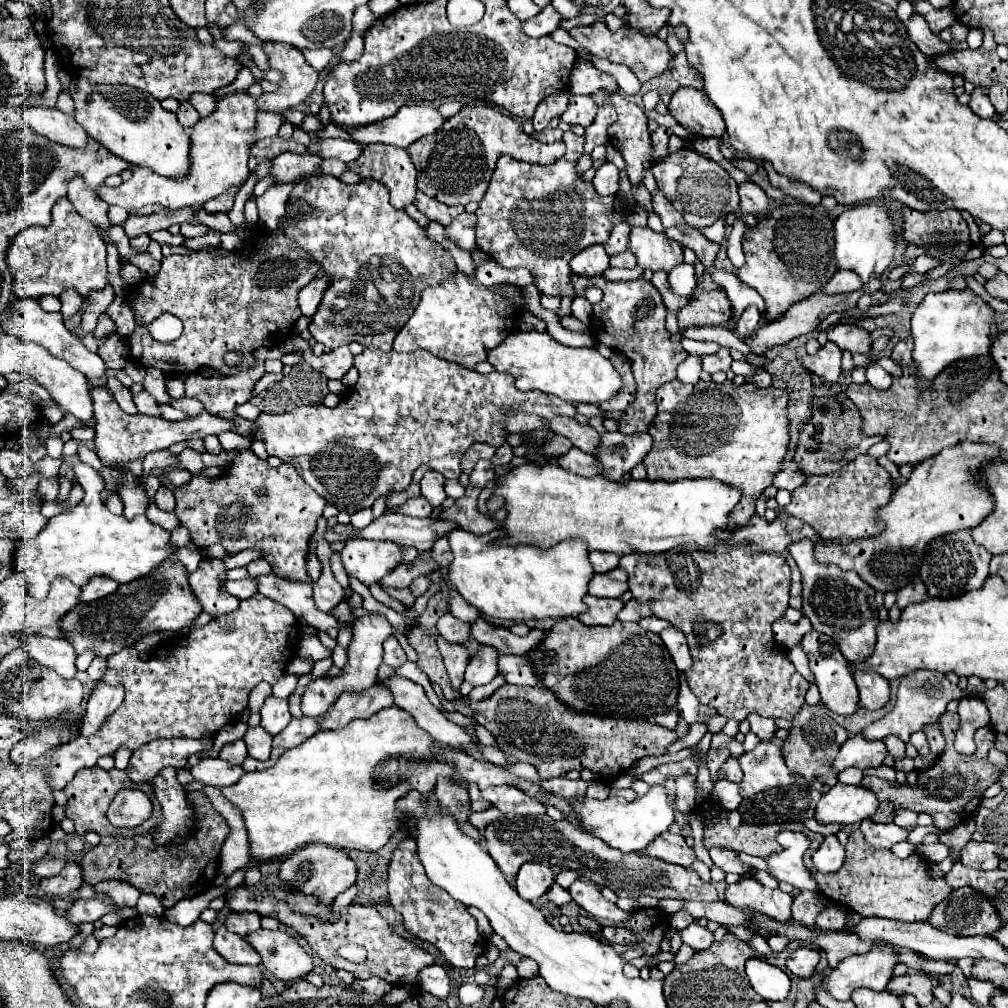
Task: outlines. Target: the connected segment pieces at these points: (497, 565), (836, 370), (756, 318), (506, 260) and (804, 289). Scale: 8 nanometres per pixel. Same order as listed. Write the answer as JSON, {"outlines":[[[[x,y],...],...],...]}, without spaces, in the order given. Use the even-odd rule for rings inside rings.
{"outlines":[[[[464,529],[448,533],[452,563],[448,567],[448,581],[458,593],[488,619],[528,621],[528,619],[562,619],[578,617],[586,611],[582,597],[588,593],[588,581],[594,575],[586,561],[586,543],[578,539],[560,541],[550,549],[536,545],[492,547],[490,541],[498,531],[476,535]]],[[[830,341],[816,355],[802,357],[802,365],[814,375],[822,377],[826,383],[838,381],[838,375],[842,373],[840,361],[842,361],[842,351],[836,345],[830,345]]],[[[758,307],[746,309],[746,313],[740,317],[740,321],[738,321],[738,325],[736,325],[736,335],[742,337],[742,339],[754,335],[756,329],[760,327],[760,319],[762,319],[762,315],[760,315]]],[[[566,131],[564,143],[564,157],[548,167],[516,161],[508,155],[498,159],[488,191],[476,211],[476,241],[478,247],[502,267],[528,269],[540,293],[574,299],[568,261],[590,245],[606,243],[612,227],[620,221],[646,227],[648,213],[640,205],[632,207],[622,201],[620,211],[616,211],[616,197],[602,197],[590,183],[582,181],[576,173],[576,161],[584,153],[584,135]]],[[[792,203],[786,207],[778,207],[772,213],[768,213],[752,231],[744,237],[744,255],[746,263],[738,269],[738,279],[742,279],[746,285],[756,289],[762,299],[766,301],[766,319],[774,321],[782,317],[794,303],[814,295],[816,291],[830,281],[830,277],[836,273],[834,265],[834,223],[828,217],[824,209],[814,209],[804,203]]]]}

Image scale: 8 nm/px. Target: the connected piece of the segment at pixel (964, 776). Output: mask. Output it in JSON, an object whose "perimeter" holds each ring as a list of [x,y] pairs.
{"perimeter":[[[946,711],[942,715],[942,719],[938,719],[942,735],[946,739],[946,749],[940,753],[940,757],[936,759],[936,763],[926,769],[920,771],[916,785],[908,785],[908,783],[898,783],[898,781],[884,781],[880,777],[864,777],[862,779],[862,787],[870,789],[876,793],[880,807],[876,811],[874,817],[870,817],[870,821],[876,823],[892,823],[894,815],[900,807],[916,811],[916,813],[928,813],[934,819],[934,827],[938,829],[952,829],[958,823],[962,823],[964,819],[972,817],[974,811],[978,809],[984,791],[998,781],[998,771],[996,767],[988,761],[988,749],[994,747],[994,739],[996,739],[996,731],[992,727],[980,727],[974,735],[976,741],[976,753],[974,755],[962,755],[954,749],[954,713]]]}

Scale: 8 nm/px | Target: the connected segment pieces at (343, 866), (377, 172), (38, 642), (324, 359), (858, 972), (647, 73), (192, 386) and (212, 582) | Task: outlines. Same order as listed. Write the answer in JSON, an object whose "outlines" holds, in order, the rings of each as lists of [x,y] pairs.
{"outlines":[[[[308,845],[282,861],[278,877],[290,891],[314,895],[322,907],[330,907],[336,895],[354,885],[356,863],[346,855],[346,851],[338,851],[328,845]]],[[[372,143],[366,145],[362,155],[348,165],[362,177],[382,181],[388,191],[392,205],[404,209],[414,201],[416,195],[416,167],[406,149],[394,145]]],[[[22,635],[22,647],[30,653],[34,661],[38,661],[44,667],[54,669],[66,679],[72,679],[76,675],[76,653],[74,647],[66,639],[50,639],[40,635]]],[[[292,331],[290,337],[288,337],[288,341],[292,343],[294,353],[296,353],[296,351],[302,351],[302,359],[304,359],[310,367],[314,367],[316,371],[324,373],[328,379],[342,379],[342,377],[348,373],[348,369],[354,365],[354,355],[350,353],[350,349],[348,349],[346,345],[334,349],[332,353],[322,353],[320,357],[316,357],[316,355],[310,351],[308,341],[304,341],[304,339],[300,337],[300,333]]],[[[876,947],[866,955],[846,957],[828,975],[826,991],[838,1001],[848,1001],[852,991],[862,987],[884,991],[886,983],[892,979],[892,969],[896,963],[898,959],[888,947]]],[[[598,21],[590,27],[572,27],[568,31],[582,47],[586,47],[590,53],[594,53],[596,57],[602,57],[602,59],[608,59],[612,63],[622,63],[626,67],[630,67],[636,77],[640,79],[640,83],[646,83],[650,81],[654,75],[660,75],[668,63],[670,63],[670,51],[668,51],[668,45],[666,41],[662,41],[658,35],[644,35],[636,29],[630,29],[630,27],[624,27],[616,33],[612,33],[604,21]]],[[[262,347],[262,349],[254,351],[254,357],[258,357],[258,365],[254,365],[254,369],[248,369],[246,373],[238,373],[238,375],[230,375],[230,377],[202,377],[198,373],[196,375],[188,375],[186,381],[184,381],[186,383],[186,397],[194,397],[194,399],[202,401],[202,405],[204,405],[204,409],[208,413],[214,413],[216,417],[234,421],[234,419],[238,419],[234,409],[238,405],[250,401],[250,393],[252,393],[254,383],[264,375],[264,361],[282,356],[277,347]]],[[[202,559],[200,565],[198,565],[198,569],[196,569],[194,573],[190,573],[190,579],[188,579],[192,593],[196,595],[198,603],[202,605],[202,611],[208,613],[208,615],[212,615],[212,617],[228,615],[230,611],[238,609],[238,603],[240,603],[236,597],[230,597],[230,595],[226,593],[226,589],[222,589],[222,585],[224,585],[224,581],[226,581],[226,579],[224,579],[224,573],[226,573],[226,567],[222,565],[220,559]]]]}

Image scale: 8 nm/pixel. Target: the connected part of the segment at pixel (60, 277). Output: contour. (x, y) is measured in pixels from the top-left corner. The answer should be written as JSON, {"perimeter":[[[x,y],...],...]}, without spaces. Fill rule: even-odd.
{"perimeter":[[[62,197],[52,209],[52,223],[48,227],[30,227],[18,233],[12,241],[6,261],[14,275],[16,297],[42,297],[60,295],[64,287],[74,287],[82,297],[92,289],[106,285],[106,245],[96,227],[86,221],[68,201]]]}

